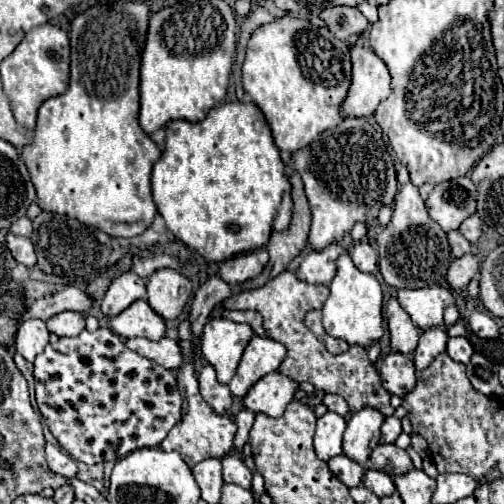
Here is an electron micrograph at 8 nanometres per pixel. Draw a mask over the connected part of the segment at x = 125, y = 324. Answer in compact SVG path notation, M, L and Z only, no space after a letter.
M136 300L124 312L110 320L110 328L122 338L144 336L148 340L160 340L166 334L166 322L158 316L146 300Z

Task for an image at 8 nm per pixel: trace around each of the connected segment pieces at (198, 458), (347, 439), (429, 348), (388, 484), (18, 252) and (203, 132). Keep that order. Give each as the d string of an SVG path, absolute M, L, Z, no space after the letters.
M186 320L180 322L180 348L184 352L184 362L178 370L178 390L184 398L184 414L182 414L182 420L168 432L168 436L162 440L160 448L170 452L170 450L176 450L180 452L180 456L184 458L184 462L188 466L194 466L206 458L224 458L230 448L234 446L234 436L236 436L236 424L232 418L228 416L222 416L222 414L216 414L210 404L200 396L200 390L198 390L198 380L196 380L196 370L194 370L194 358L190 354L190 324Z
M370 406L350 414L348 428L344 432L344 454L360 464L366 464L372 452L372 444L376 444L380 438L382 424L382 412Z
M428 328L420 334L418 348L414 350L416 370L424 370L440 352L446 350L448 334L444 328Z
M368 468L366 470L366 476L364 476L364 482L362 482L368 490L372 490L378 498L384 498L384 496L390 496L394 494L396 486L394 486L394 480L382 472L382 470L374 470L374 468Z
M12 232L6 234L6 244L12 252L12 256L16 258L16 262L32 268L36 264L36 252L34 252L34 246L30 242L30 238L26 236L14 236Z
M224 102L224 104L218 104L214 106L206 120L202 122L186 122L186 120L174 120L166 126L166 148L160 156L160 160L154 164L154 170L152 170L152 194L154 194L154 202L156 202L156 208L160 212L160 216L164 218L168 230L178 238L182 240L188 248L192 248L194 252L198 252L202 258L206 260L212 260L212 262L220 262L220 260L226 260L234 254L240 254L240 252L248 252L248 250L254 250L254 248L262 248L268 244L268 238L272 232L278 232L278 230L286 230L288 224L290 224L290 216L292 216L292 198L290 198L290 182L284 174L284 164L282 164L282 158L280 158L280 150L276 148L274 144L274 138L272 138L272 130L262 114L262 110L254 104L254 102Z

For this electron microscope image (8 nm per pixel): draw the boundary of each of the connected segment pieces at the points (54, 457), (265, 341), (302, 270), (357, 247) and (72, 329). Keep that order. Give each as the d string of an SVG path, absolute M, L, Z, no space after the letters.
M46 444L46 462L54 474L74 478L76 476L76 460L72 460L64 450Z
M254 336L240 360L240 366L230 382L230 390L236 398L244 398L248 390L266 374L278 370L280 362L286 358L286 348L284 344L270 340L270 338L260 338Z
M336 244L326 246L322 252L310 252L296 272L298 278L302 278L310 284L326 284L328 286L330 280L334 280L336 260L342 252L346 252L346 248L336 246Z
M356 242L352 248L350 248L350 256L352 256L352 262L358 270L362 272L368 272L372 274L376 268L378 268L378 252L368 244L368 242Z
M60 312L52 316L46 324L48 324L48 330L54 332L56 336L76 336L84 330L86 320L84 320L84 314L80 312Z

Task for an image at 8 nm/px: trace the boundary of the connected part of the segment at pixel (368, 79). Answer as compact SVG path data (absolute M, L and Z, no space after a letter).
M354 46L350 48L352 54L352 86L348 90L348 96L342 104L344 116L372 116L382 100L390 94L390 72L382 58L376 56L372 48L366 46Z

